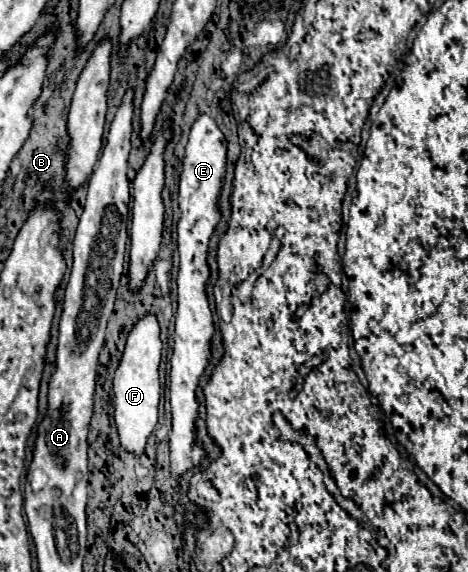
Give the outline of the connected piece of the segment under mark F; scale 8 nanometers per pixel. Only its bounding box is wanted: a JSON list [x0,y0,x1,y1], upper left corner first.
[113,314,161,454]

